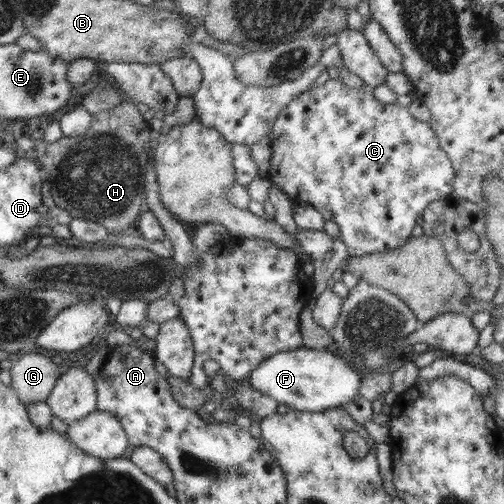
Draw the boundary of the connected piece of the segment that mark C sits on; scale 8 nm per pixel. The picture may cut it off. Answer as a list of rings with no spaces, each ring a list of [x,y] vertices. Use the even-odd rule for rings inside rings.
[[[339,79],[326,80],[318,88],[312,87],[307,92],[296,96],[277,116],[270,134],[272,144],[272,157],[268,167],[268,179],[272,184],[281,188],[292,202],[300,201],[310,203],[322,216],[324,220],[333,220],[338,224],[340,239],[346,243],[346,252],[349,256],[364,256],[368,253],[381,253],[386,249],[395,249],[402,246],[412,234],[412,228],[416,224],[416,218],[421,216],[424,209],[431,202],[451,196],[454,186],[456,171],[448,154],[440,147],[438,137],[434,129],[427,122],[420,121],[408,111],[408,107],[402,107],[398,103],[386,104],[374,97],[371,88],[366,85],[361,88],[352,88]]]

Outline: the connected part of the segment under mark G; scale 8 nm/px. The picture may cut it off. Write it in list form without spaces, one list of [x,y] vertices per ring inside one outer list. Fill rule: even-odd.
[[[28,353],[16,357],[10,368],[11,385],[18,393],[18,399],[28,403],[46,401],[62,374],[60,366],[40,353]]]

